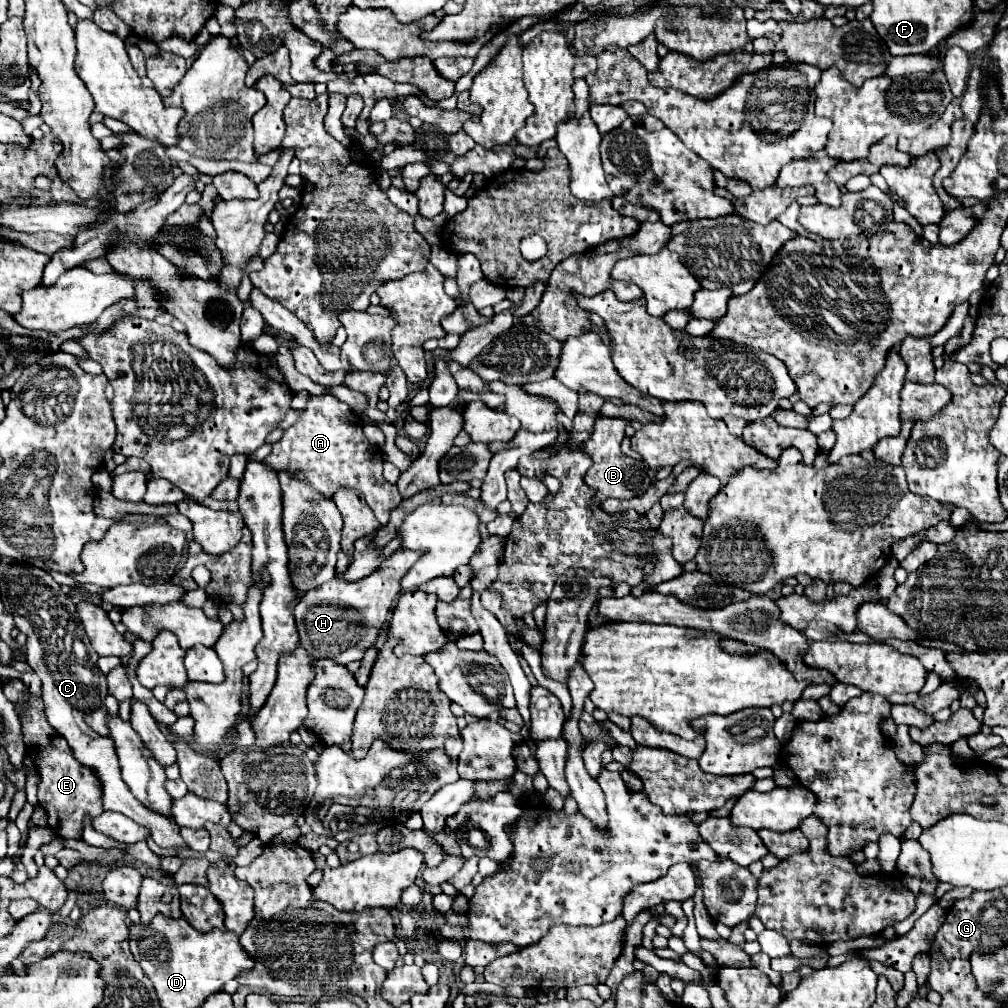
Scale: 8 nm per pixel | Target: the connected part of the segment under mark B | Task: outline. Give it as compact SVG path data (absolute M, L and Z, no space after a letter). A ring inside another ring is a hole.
M598 415L590 439L582 445L584 453L592 459L592 467L588 469L584 483L590 489L594 489L594 497L592 497L594 503L602 503L606 499L628 501L650 489L648 467L642 461L636 461L620 451L620 443L624 439L624 427L626 427L626 423L622 419L610 419L610 417Z

